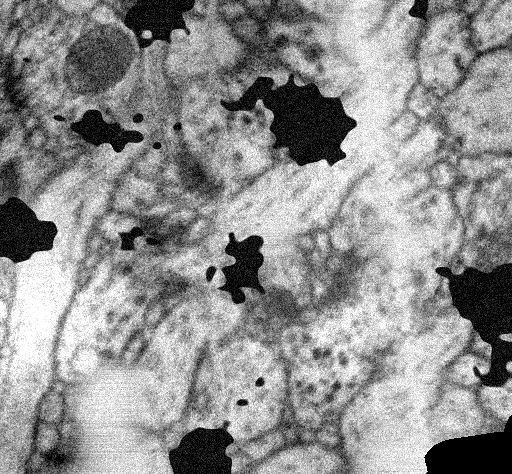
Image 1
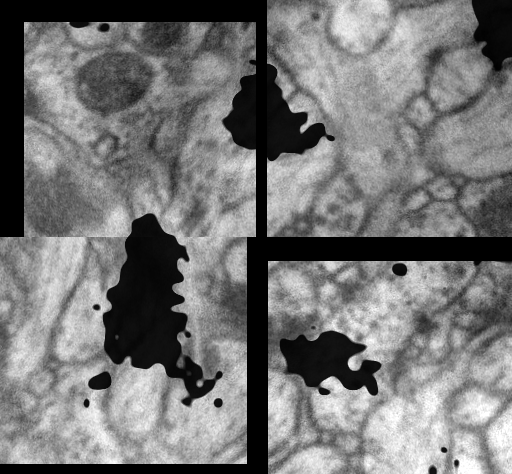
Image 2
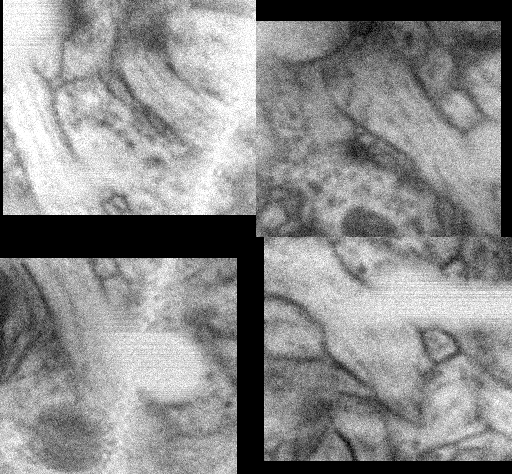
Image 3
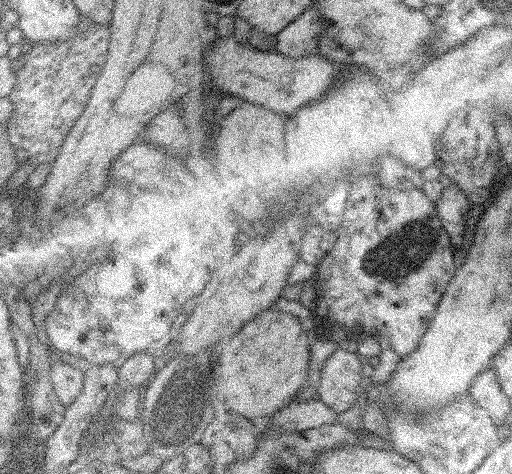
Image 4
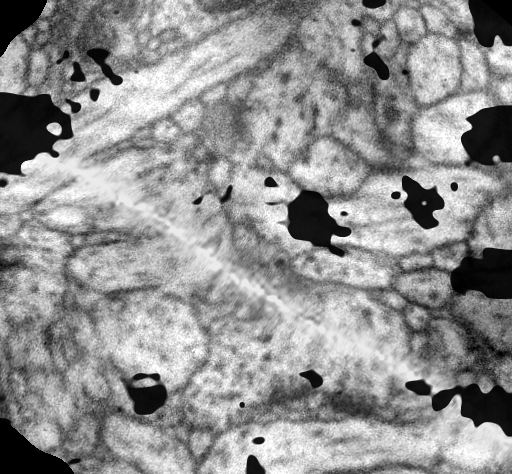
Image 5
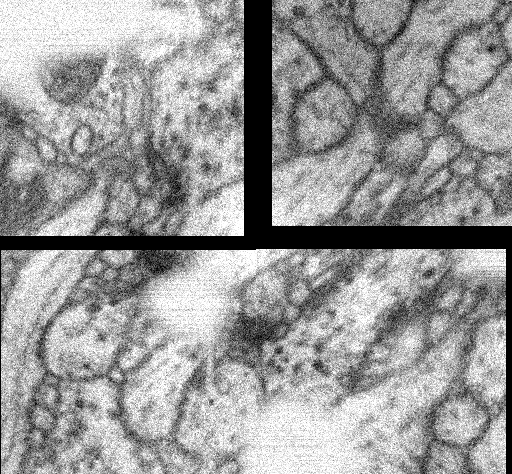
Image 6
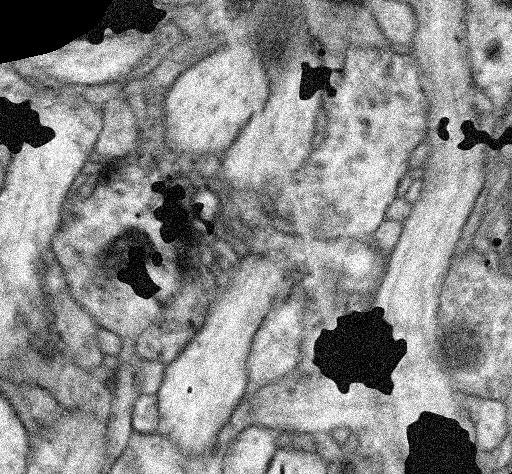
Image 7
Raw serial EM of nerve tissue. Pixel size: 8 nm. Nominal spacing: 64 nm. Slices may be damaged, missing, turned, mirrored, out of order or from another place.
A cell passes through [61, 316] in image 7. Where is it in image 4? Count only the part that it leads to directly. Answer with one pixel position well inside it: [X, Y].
[454, 209]

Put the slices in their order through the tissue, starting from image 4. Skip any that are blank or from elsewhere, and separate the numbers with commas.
4, 7, 3, 5, 1, 6, 2

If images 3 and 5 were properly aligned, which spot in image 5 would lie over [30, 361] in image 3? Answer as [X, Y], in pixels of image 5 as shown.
[157, 23]

